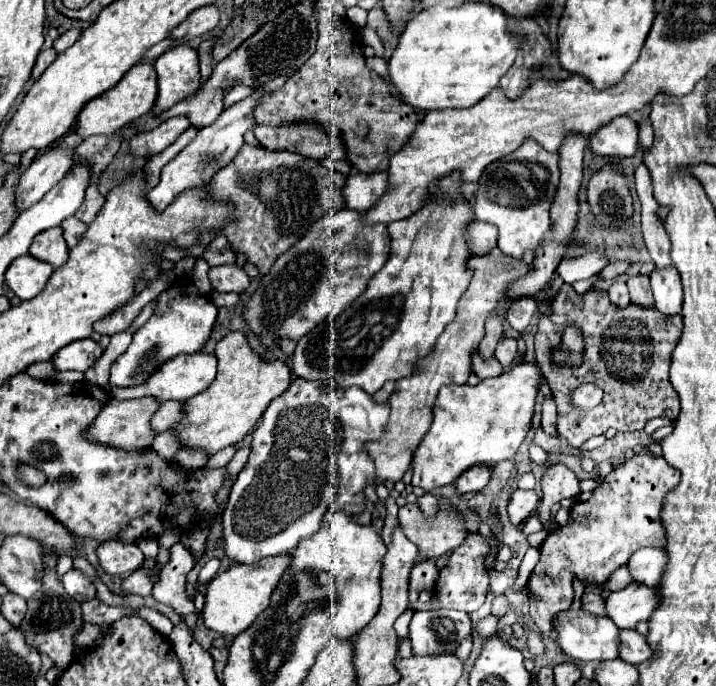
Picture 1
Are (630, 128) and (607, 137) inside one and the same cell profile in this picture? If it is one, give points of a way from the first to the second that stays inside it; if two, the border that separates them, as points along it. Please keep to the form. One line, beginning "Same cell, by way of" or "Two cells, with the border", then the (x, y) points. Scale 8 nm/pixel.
Same cell, by way of (621, 140)

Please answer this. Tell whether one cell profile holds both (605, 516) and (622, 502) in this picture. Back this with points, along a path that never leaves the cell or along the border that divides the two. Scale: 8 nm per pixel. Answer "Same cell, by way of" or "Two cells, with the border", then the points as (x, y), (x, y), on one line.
Same cell, by way of (613, 510)

